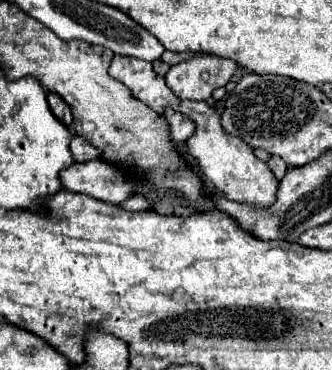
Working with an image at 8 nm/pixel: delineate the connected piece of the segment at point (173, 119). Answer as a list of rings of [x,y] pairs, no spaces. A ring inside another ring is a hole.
[[[166,110],[164,118],[166,118],[168,126],[170,126],[170,136],[174,138],[176,144],[184,144],[186,138],[192,136],[192,132],[196,130],[196,124],[188,116],[184,116],[184,114],[176,112],[176,110]]]

